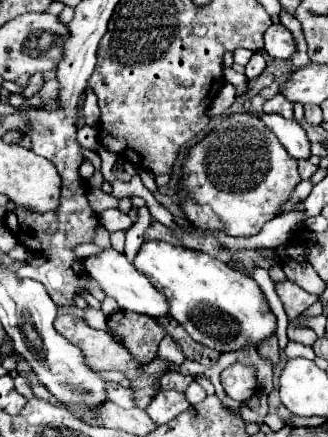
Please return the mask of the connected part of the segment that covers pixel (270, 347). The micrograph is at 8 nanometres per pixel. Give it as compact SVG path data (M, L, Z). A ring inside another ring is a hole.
M276 335L267 338L264 342L260 342L260 348L258 348L258 350L260 350L260 354L262 354L264 358L268 358L268 356L270 356L274 364L278 363L280 353Z

